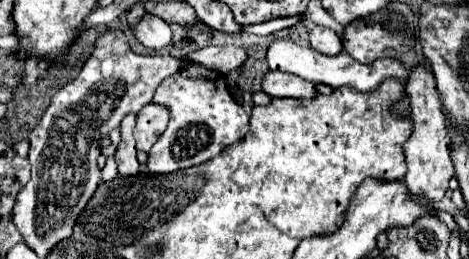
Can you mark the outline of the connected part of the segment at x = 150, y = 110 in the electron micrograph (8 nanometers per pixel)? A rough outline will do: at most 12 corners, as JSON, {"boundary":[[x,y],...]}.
{"boundary":[[149,103],[137,113],[135,141],[149,151],[167,129],[169,111]]}

